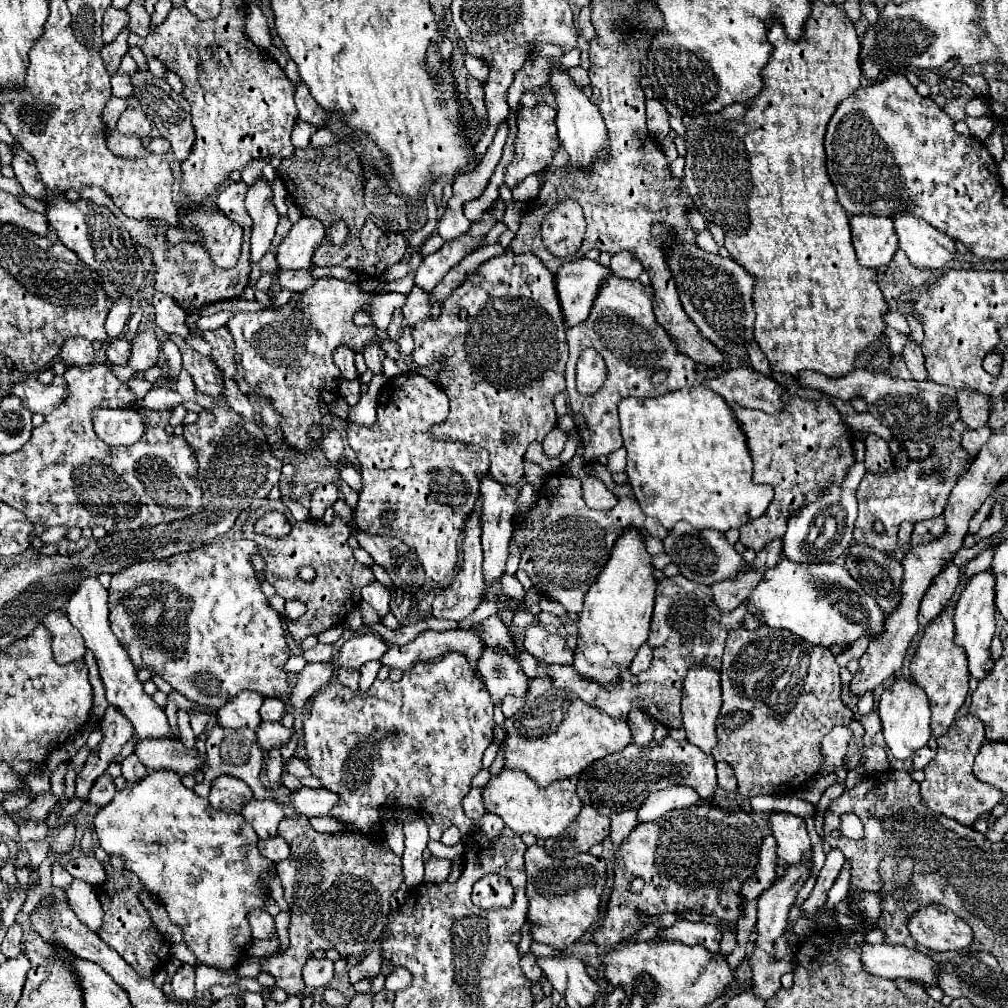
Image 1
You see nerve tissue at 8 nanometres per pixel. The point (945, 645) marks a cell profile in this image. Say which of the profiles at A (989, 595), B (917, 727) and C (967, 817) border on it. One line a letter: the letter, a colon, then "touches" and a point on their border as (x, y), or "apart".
A: touches (957, 643)
B: touches (928, 701)
C: touches (946, 730)

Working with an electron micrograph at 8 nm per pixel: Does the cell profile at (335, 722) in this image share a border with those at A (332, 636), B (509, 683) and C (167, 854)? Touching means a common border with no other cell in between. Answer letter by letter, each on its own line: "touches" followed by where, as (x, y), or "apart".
A: apart
B: touches (487, 688)
C: apart

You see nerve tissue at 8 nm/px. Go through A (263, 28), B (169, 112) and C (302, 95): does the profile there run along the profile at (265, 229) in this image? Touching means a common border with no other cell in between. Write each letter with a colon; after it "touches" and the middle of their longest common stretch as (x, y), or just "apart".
A: apart
B: apart
C: apart

